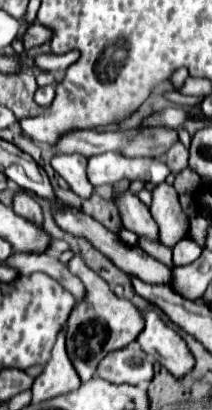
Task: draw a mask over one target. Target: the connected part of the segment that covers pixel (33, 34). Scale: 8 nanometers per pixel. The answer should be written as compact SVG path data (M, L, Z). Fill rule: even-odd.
M32 23L24 33L24 49L30 51L34 47L40 47L52 39L52 29L44 27L42 23Z

